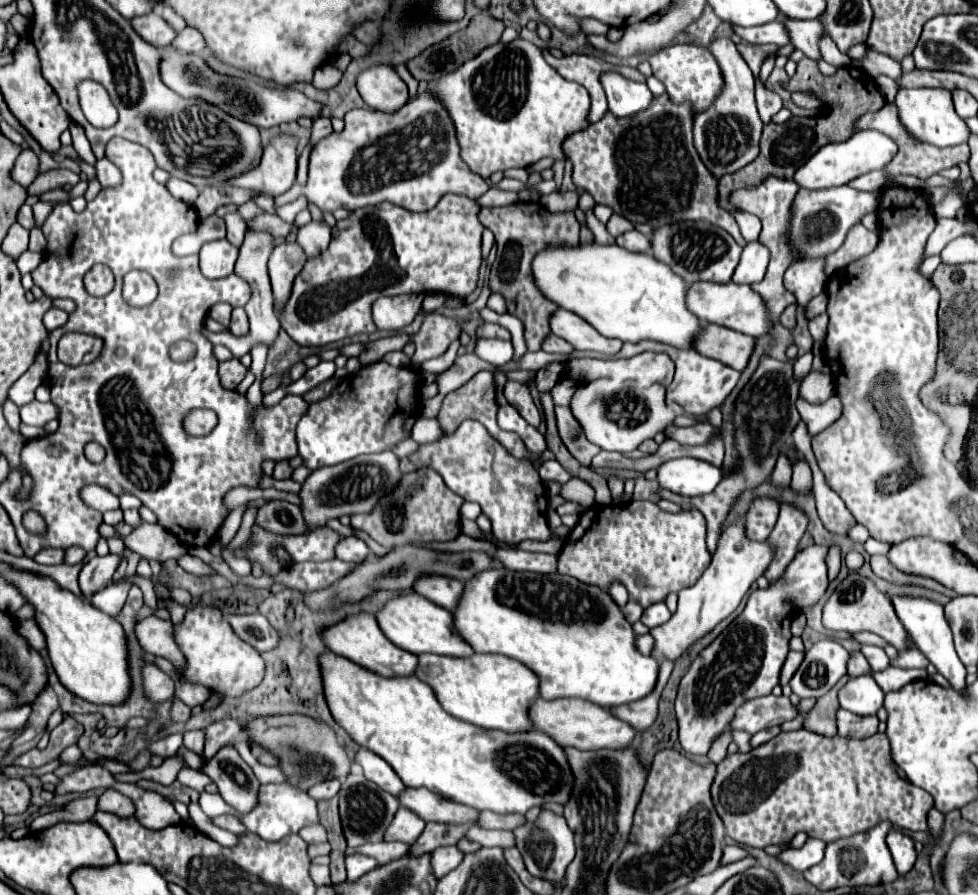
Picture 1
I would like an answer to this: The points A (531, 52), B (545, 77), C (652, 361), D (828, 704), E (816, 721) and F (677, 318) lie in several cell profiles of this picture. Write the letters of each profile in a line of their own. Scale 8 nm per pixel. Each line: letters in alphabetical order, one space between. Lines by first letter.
A B
C
D E
F

